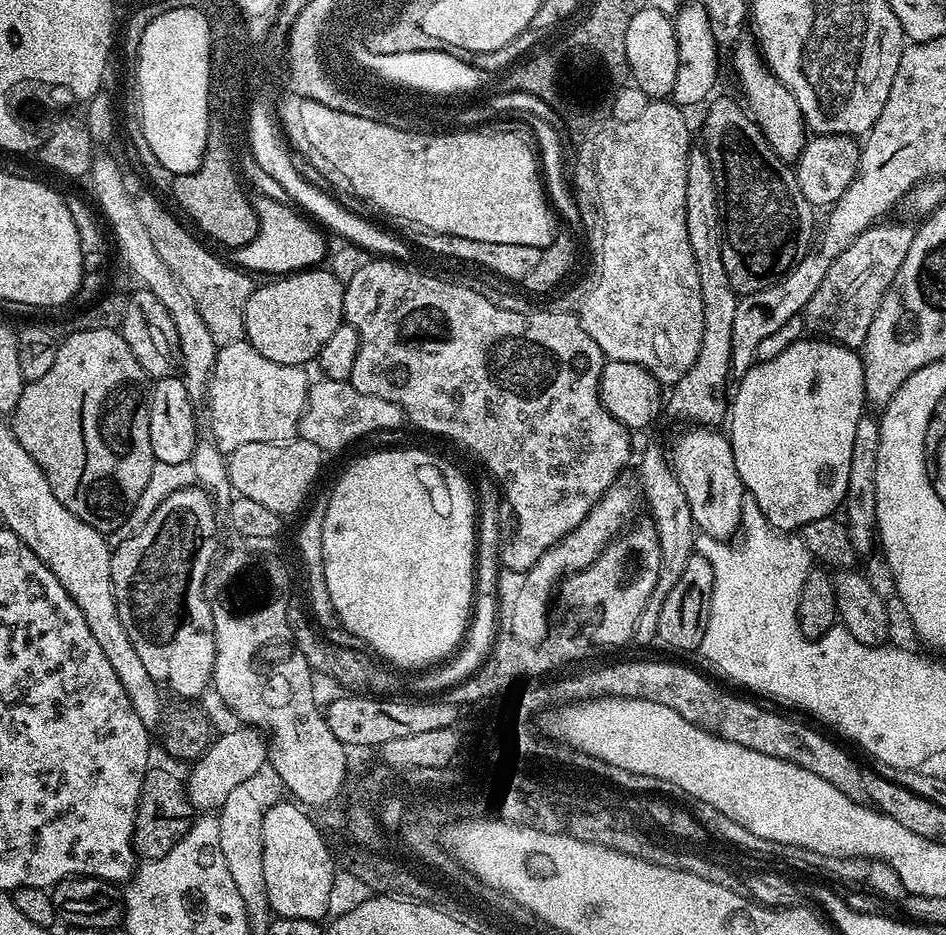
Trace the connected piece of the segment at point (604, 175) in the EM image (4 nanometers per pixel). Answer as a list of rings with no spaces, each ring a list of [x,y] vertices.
[[[656,98],[638,114],[631,122],[619,122],[614,126],[606,126],[593,133],[583,147],[583,159],[592,163],[592,176],[596,179],[596,204],[600,207],[600,249],[596,252],[596,277],[580,304],[578,315],[580,325],[598,342],[598,350],[608,360],[618,362],[634,362],[634,366],[642,366],[661,385],[671,386],[679,382],[694,366],[694,358],[698,358],[698,350],[702,346],[702,286],[698,282],[698,266],[694,262],[694,254],[690,250],[690,238],[686,234],[686,162],[690,151],[688,144],[688,120],[685,109],[673,104],[671,99]]]

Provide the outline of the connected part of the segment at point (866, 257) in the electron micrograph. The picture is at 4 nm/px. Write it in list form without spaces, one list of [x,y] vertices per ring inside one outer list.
[[[877,222],[858,234],[858,238],[838,254],[830,270],[826,270],[822,286],[814,290],[814,298],[810,298],[802,313],[809,333],[853,350],[863,349],[866,334],[870,334],[870,322],[874,322],[874,314],[898,274],[898,266],[906,262],[910,242],[916,237],[913,225],[884,223],[888,222]]]

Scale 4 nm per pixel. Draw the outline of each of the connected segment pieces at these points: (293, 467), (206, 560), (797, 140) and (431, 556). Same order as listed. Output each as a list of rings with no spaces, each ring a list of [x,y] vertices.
[[[293,438],[280,443],[249,442],[227,453],[228,480],[236,496],[251,498],[281,518],[305,507],[304,499],[320,476],[320,448],[309,440]]]
[[[199,486],[174,490],[174,494],[150,514],[140,536],[135,540],[124,536],[121,544],[112,548],[112,585],[118,618],[122,618],[122,626],[126,626],[126,634],[130,634],[130,642],[134,642],[134,650],[138,650],[138,658],[142,658],[150,678],[154,678],[161,689],[168,691],[169,688],[174,695],[185,696],[188,702],[195,701],[192,699],[202,695],[207,688],[209,691],[216,657],[214,614],[204,586],[204,578],[214,560],[215,510],[212,497]]]
[[[740,44],[732,52],[732,64],[736,67],[736,76],[740,79],[741,90],[744,91],[743,99],[746,101],[747,111],[762,130],[774,154],[778,154],[785,162],[799,161],[806,151],[806,125],[802,110],[794,94],[790,94],[784,83],[769,70],[764,57],[760,55],[759,47],[749,44]]]
[[[396,448],[393,452],[372,452],[369,456],[360,456],[337,478],[336,485],[332,488],[332,493],[326,497],[326,514],[322,522],[322,558],[325,557],[328,558],[328,563],[324,565],[324,568],[330,573],[329,587],[332,587],[333,600],[336,601],[336,605],[340,610],[340,616],[344,617],[344,621],[348,621],[348,628],[352,629],[352,636],[355,639],[365,640],[369,644],[367,647],[381,661],[387,662],[389,665],[401,670],[419,670],[439,664],[441,660],[448,659],[459,648],[460,641],[464,639],[464,631],[468,629],[468,622],[472,619],[472,597],[476,595],[476,497],[473,485],[470,483],[470,480],[468,484],[467,478],[450,461],[443,460],[442,457],[435,456],[432,452],[423,452],[420,448]]]

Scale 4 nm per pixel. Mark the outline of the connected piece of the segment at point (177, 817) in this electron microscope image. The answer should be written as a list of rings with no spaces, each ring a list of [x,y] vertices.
[[[149,767],[144,775],[144,785],[140,791],[140,801],[136,807],[136,821],[132,835],[132,847],[141,861],[157,860],[170,850],[192,829],[194,809],[188,801],[185,781],[164,768]]]

